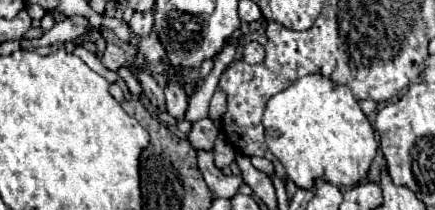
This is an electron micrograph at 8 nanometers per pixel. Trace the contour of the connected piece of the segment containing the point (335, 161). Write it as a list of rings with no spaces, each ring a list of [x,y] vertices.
[[[307,75],[295,81],[289,89],[277,93],[269,99],[263,115],[265,141],[269,151],[283,163],[287,177],[301,189],[313,189],[315,181],[327,181],[335,187],[349,187],[367,177],[371,161],[377,153],[377,141],[371,123],[353,97],[351,89],[345,85],[335,85],[321,75]]]

